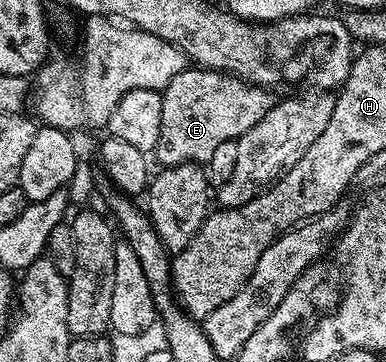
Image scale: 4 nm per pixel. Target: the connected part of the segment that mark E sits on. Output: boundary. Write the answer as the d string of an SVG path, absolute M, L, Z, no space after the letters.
M186 66L161 92L163 118L159 118L159 142L155 149L158 165L166 168L176 164L208 165L219 142L240 140L263 114L273 109L275 96L269 92L272 91L268 87L248 84L231 72Z

